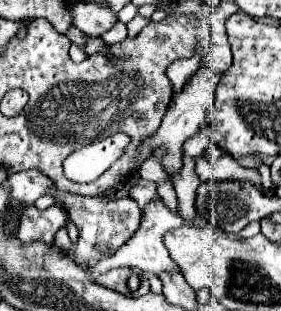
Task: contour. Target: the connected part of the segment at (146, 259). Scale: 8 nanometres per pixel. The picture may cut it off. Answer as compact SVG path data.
M162 201L158 203L150 203L148 209L144 211L144 221L142 221L142 227L140 231L136 231L136 235L126 243L122 245L116 255L112 255L110 259L102 259L98 261L96 265L88 267L91 276L97 277L98 275L105 273L112 267L138 267L140 271L146 271L146 273L180 273L180 267L170 259L168 251L164 249L164 243L162 243L162 235L170 229L176 229L176 227L182 227L185 221L180 215L172 213L170 209L166 209L166 205Z

